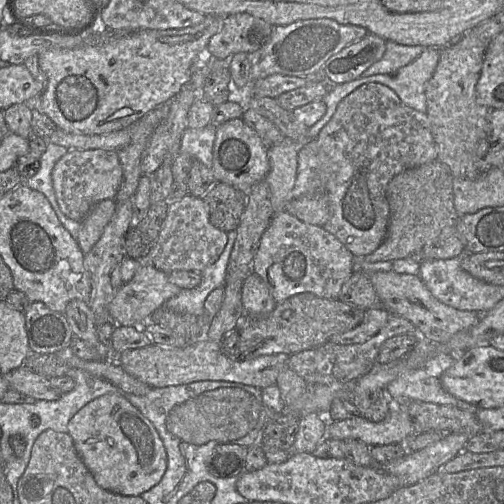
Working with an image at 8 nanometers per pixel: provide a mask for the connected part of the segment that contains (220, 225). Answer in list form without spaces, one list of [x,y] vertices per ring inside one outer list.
[[[217,181],[202,197],[207,205],[211,224],[226,233],[235,231],[245,210],[246,193]]]

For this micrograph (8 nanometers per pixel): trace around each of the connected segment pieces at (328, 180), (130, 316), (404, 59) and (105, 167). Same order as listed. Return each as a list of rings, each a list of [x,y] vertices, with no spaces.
[[[367,83],[348,94],[336,107],[331,119],[315,138],[299,146],[297,175],[291,199],[311,188],[324,188],[329,218],[322,226],[335,236],[355,258],[373,253],[387,235],[389,205],[385,195],[388,182],[397,174],[437,159],[437,149],[425,113],[405,105],[390,88]]]
[[[141,264],[129,282],[123,283],[109,305],[110,321],[115,325],[139,327],[150,316],[162,308],[170,298],[180,292],[180,288],[171,283],[168,273],[154,268],[149,264]]]
[[[386,41],[385,51],[380,60],[366,69],[360,78],[376,74],[394,73],[401,67],[409,64],[424,50],[419,45],[401,45],[394,41]]]
[[[103,149],[69,150],[52,170],[53,187],[61,211],[79,223],[100,201],[115,200],[122,177],[123,171],[117,151]]]

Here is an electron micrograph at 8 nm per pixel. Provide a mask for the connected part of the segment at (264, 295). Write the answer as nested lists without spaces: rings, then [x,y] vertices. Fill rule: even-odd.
[[[256,274],[249,275],[242,285],[242,305],[249,315],[269,314],[276,306],[268,286]]]

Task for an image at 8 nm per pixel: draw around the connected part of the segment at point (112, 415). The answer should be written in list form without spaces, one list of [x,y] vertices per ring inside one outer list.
[[[121,392],[98,397],[68,423],[68,433],[97,484],[123,496],[141,496],[162,480],[168,463],[164,443],[154,425]]]

